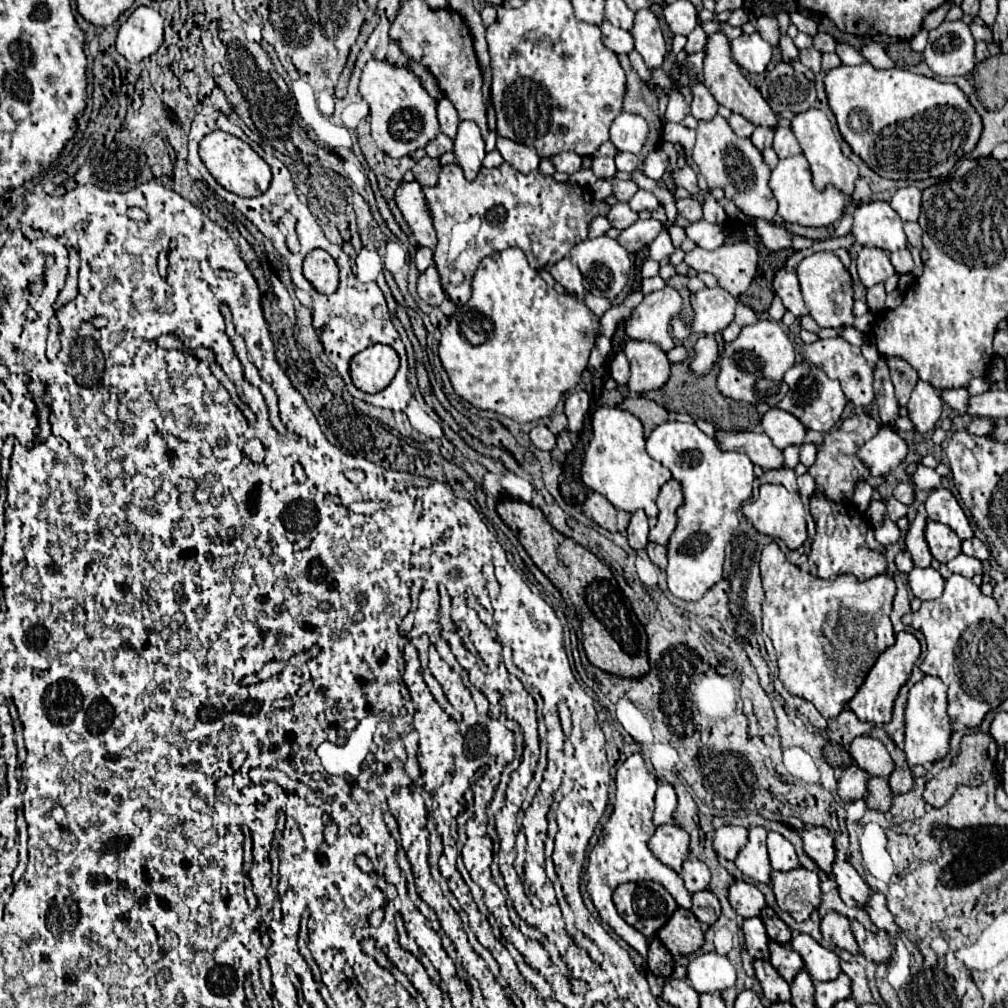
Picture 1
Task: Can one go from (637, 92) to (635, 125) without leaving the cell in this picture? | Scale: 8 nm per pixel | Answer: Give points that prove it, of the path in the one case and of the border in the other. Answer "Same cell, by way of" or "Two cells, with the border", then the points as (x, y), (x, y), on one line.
Two cells, with the border (623, 110), (640, 115), (648, 124), (647, 139), (639, 156)

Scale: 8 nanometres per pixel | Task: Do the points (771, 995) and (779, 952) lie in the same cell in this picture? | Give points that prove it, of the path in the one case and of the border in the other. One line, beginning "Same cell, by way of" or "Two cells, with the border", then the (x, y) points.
Two cells, with the border (769, 960), (772, 967), (775, 967), (776, 971), (789, 984)

